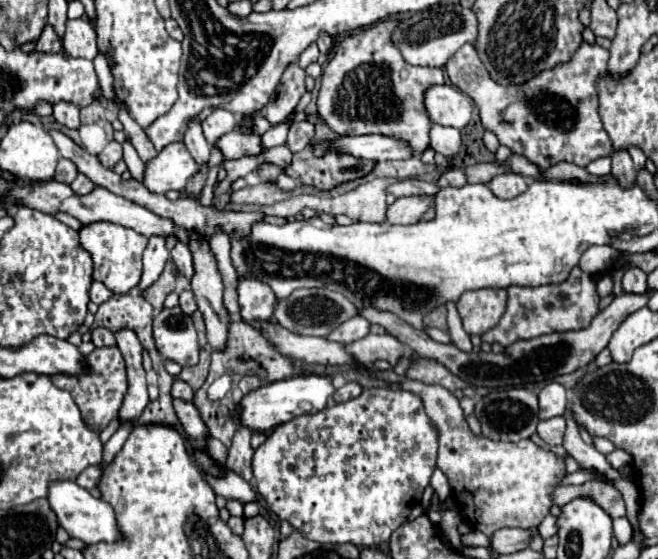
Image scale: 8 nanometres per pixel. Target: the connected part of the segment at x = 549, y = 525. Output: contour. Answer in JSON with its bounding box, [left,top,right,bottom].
[538,515,556,539]

